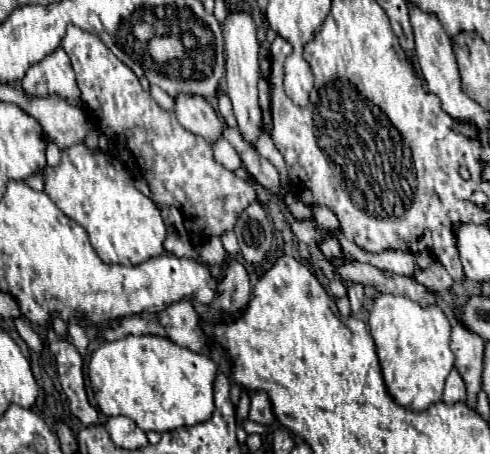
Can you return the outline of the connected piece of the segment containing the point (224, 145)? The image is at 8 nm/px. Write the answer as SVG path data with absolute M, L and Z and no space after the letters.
M219 138L213 145L214 158L226 169L235 171L241 166L241 160L237 152L224 138Z

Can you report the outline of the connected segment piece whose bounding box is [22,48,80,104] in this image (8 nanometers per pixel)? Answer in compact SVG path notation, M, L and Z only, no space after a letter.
M58 48L56 52L48 54L44 60L34 64L26 72L22 80L24 92L30 96L60 94L70 104L74 104L74 100L80 102L80 94L78 94L76 80L74 80L74 70L70 66L70 58L66 56L66 52Z

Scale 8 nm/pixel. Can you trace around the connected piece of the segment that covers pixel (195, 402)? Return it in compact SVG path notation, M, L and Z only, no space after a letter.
M126 336L104 342L90 358L90 384L106 416L128 416L144 432L170 432L210 420L218 364L208 354L180 348L162 336Z

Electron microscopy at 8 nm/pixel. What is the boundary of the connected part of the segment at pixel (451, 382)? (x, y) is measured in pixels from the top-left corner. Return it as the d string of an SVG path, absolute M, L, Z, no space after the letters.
M454 368L450 372L450 376L446 378L446 386L444 386L444 402L446 404L454 404L458 400L466 400L466 386L462 376L458 374L458 370Z

